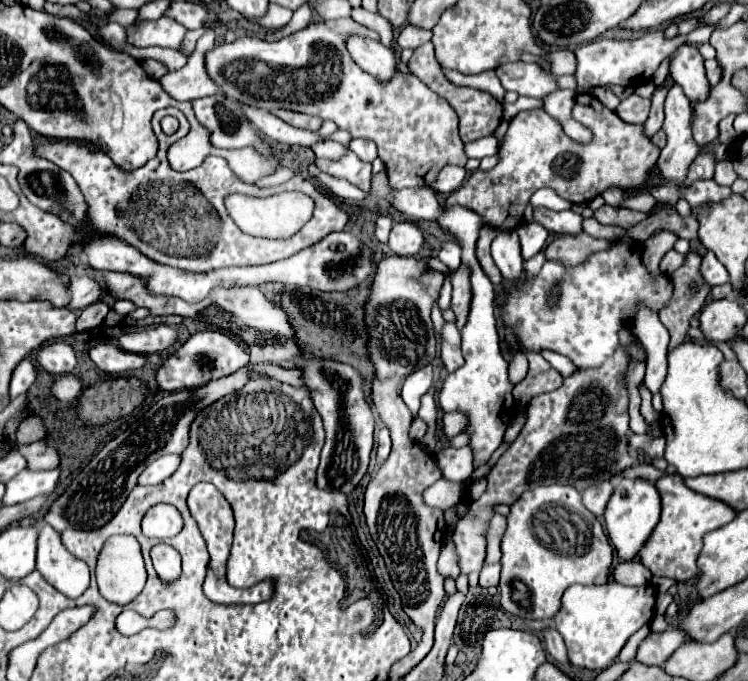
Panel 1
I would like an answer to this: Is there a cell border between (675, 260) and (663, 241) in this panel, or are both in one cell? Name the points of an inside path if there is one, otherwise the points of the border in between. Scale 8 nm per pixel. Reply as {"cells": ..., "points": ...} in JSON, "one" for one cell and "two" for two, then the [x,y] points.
{"cells":"two","points":[[660,271],[660,263],[663,256],[668,251],[673,249]]}

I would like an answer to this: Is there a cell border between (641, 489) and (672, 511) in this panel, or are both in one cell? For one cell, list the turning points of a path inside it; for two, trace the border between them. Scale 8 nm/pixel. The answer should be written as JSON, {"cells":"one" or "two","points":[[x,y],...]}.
{"cells":"two","points":[[638,558],[645,540],[649,538],[655,526],[659,523],[662,512],[661,495],[659,490],[657,490],[654,480]]}

